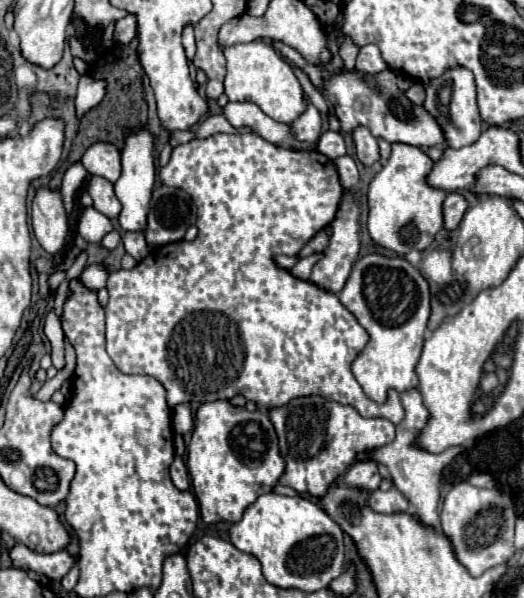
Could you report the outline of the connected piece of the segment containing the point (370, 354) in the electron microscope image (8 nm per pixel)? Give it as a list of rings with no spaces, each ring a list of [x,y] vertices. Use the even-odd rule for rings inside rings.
[[[368,253],[354,263],[338,297],[370,335],[370,341],[352,363],[352,373],[364,393],[372,401],[382,403],[386,401],[388,389],[402,393],[416,387],[418,375],[414,367],[422,353],[424,331],[430,317],[430,289],[422,273],[404,257]]]

